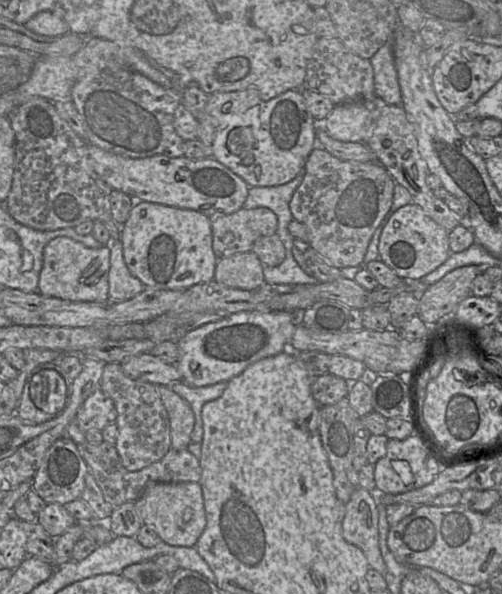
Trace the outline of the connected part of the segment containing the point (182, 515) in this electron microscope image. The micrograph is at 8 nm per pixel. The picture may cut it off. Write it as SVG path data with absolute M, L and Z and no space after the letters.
M150 482L135 501L135 509L143 523L171 546L195 547L206 526L204 499L199 482Z

